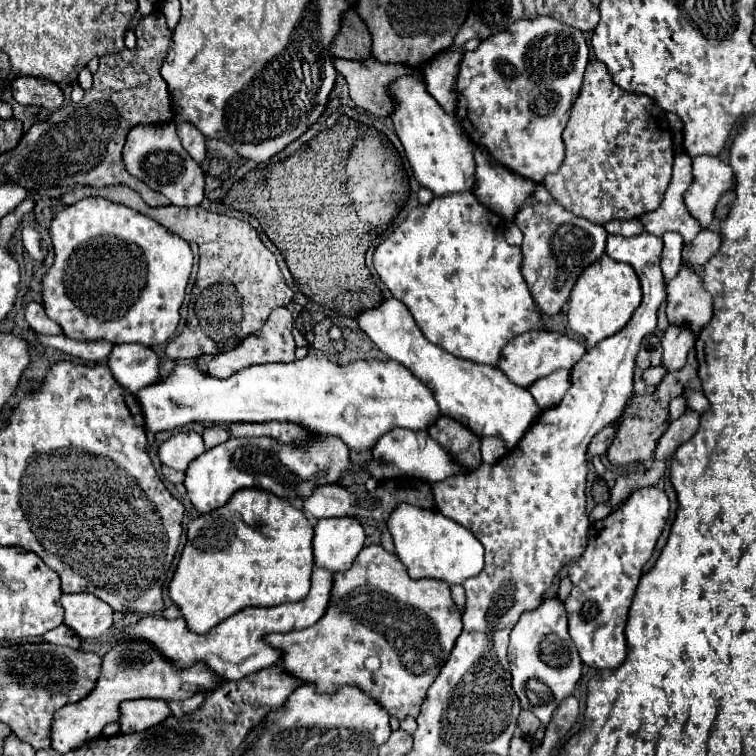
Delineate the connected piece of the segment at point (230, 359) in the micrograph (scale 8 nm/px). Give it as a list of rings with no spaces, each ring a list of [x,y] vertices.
[[[280,307],[280,309],[274,309],[266,321],[266,325],[260,329],[260,333],[254,333],[252,337],[244,339],[236,349],[232,351],[226,351],[226,353],[220,353],[216,355],[210,363],[208,363],[208,373],[212,377],[218,377],[218,379],[228,379],[230,375],[234,375],[236,371],[240,369],[246,369],[246,367],[252,367],[252,365],[260,365],[260,363],[288,363],[288,361],[294,361],[294,337],[292,337],[292,327],[294,327],[294,321],[292,321],[292,315],[286,307]]]

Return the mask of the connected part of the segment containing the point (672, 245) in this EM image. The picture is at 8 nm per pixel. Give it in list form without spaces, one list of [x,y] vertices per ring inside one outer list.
[[[666,233],[664,237],[664,251],[662,251],[662,273],[664,273],[664,281],[668,283],[670,279],[676,277],[676,273],[680,271],[682,265],[682,237],[678,233]]]

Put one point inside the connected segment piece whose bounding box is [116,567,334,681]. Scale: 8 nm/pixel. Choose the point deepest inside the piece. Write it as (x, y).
(236, 647)

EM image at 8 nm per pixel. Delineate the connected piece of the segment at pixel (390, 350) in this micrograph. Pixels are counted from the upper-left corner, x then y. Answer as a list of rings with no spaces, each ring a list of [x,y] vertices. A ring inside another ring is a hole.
[[[386,299],[380,307],[360,313],[358,323],[384,355],[410,369],[434,393],[442,415],[460,421],[474,435],[500,437],[506,449],[512,449],[532,427],[532,423],[536,423],[542,409],[536,405],[528,389],[512,385],[498,367],[454,357],[442,347],[430,343],[400,301]]]

